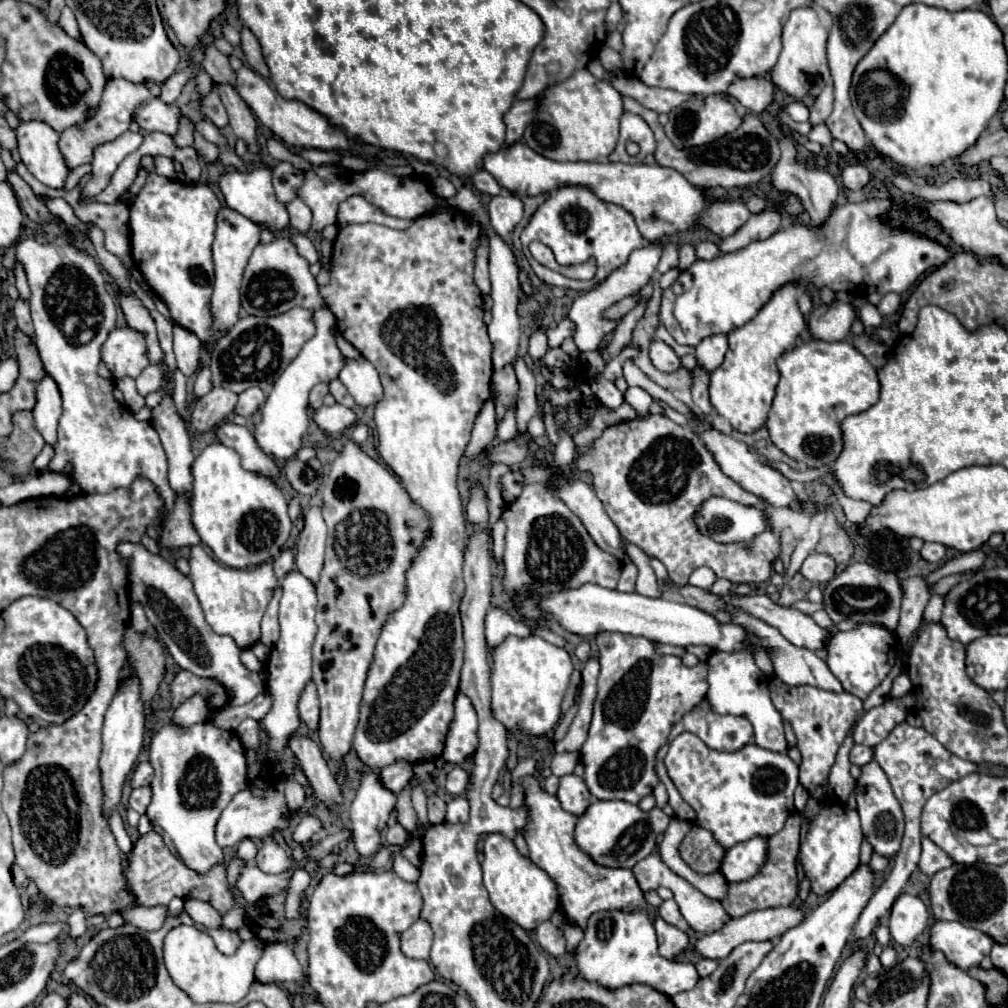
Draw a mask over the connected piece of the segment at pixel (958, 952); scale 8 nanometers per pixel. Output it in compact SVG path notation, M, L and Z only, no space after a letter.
M938 920L930 926L930 946L946 956L960 970L968 970L990 954L994 940L976 928L966 928L960 922Z

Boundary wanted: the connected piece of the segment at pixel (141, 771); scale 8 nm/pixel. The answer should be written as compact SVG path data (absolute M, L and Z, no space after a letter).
M140 762L134 770L134 776L132 776L132 788L140 788L140 786L150 786L154 778L154 768L150 762Z

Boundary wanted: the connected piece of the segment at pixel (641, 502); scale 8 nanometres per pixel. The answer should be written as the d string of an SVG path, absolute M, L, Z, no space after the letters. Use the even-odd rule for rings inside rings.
M666 416L620 422L606 428L586 452L576 452L574 466L578 472L592 474L596 496L602 500L620 534L628 542L640 546L648 556L658 558L668 568L676 588L686 586L690 574L700 566L712 568L718 578L726 578L734 584L760 584L772 576L772 562L780 554L780 540L770 524L770 508L760 496L746 492L720 470L694 430L678 426ZM712 496L724 496L744 506L762 508L766 530L754 536L750 544L720 544L710 536L704 536L698 530L694 516Z

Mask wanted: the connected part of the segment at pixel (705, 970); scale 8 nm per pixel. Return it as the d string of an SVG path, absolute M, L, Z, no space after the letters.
M702 958L702 960L696 964L696 970L698 970L698 974L700 974L702 978L706 978L706 976L710 976L710 974L716 970L716 966L718 966L718 962L716 962L716 960Z

